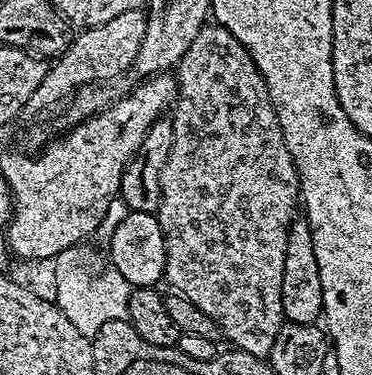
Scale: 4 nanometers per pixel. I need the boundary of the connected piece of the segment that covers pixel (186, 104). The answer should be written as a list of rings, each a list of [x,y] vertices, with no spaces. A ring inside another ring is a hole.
[[[207,23],[203,25],[202,29],[196,35],[196,39],[192,39],[192,47],[188,47],[188,51],[184,51],[184,55],[178,60],[176,66],[176,76],[178,78],[178,96],[172,106],[172,120],[174,122],[174,138],[172,139],[172,151],[168,155],[168,159],[162,168],[160,175],[160,203],[158,204],[158,212],[156,214],[158,222],[160,223],[160,231],[164,231],[164,247],[166,248],[166,275],[164,278],[165,284],[170,284],[169,287],[173,292],[178,293],[184,299],[188,299],[188,303],[196,303],[196,307],[200,307],[200,311],[204,311],[204,315],[208,315],[208,319],[212,319],[217,325],[222,328],[222,336],[228,342],[231,341],[235,350],[254,355],[263,359],[269,358],[272,351],[272,343],[276,343],[276,335],[280,331],[280,327],[284,324],[282,315],[282,284],[284,283],[284,251],[288,251],[288,231],[290,230],[291,221],[295,220],[296,213],[294,208],[299,208],[300,205],[300,186],[298,184],[298,172],[294,166],[292,155],[288,151],[288,147],[284,143],[284,135],[280,131],[280,123],[276,119],[276,111],[272,107],[272,99],[268,95],[268,87],[264,83],[264,79],[260,75],[260,71],[256,67],[256,63],[252,63],[252,55],[248,55],[248,51],[244,47],[244,43],[240,43],[240,39],[236,39],[236,35],[232,35],[232,31],[228,31],[217,23]]]

